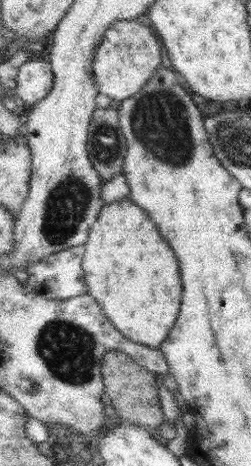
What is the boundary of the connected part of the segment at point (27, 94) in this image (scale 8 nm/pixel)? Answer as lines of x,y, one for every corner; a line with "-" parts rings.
36,57
24,63
18,75
19,95
30,107
43,101
54,90
56,73
49,59

